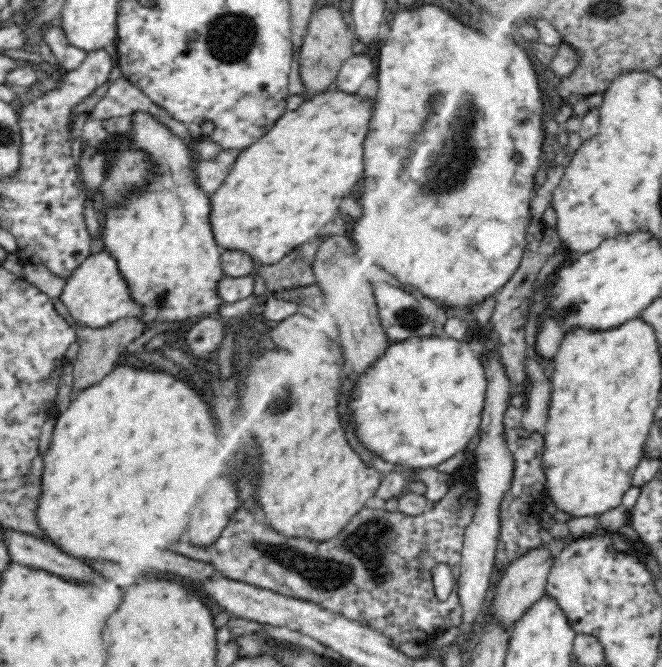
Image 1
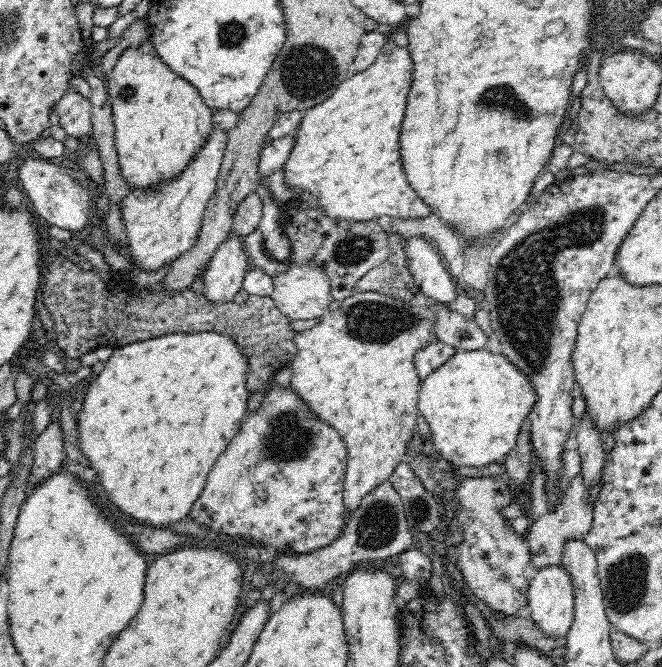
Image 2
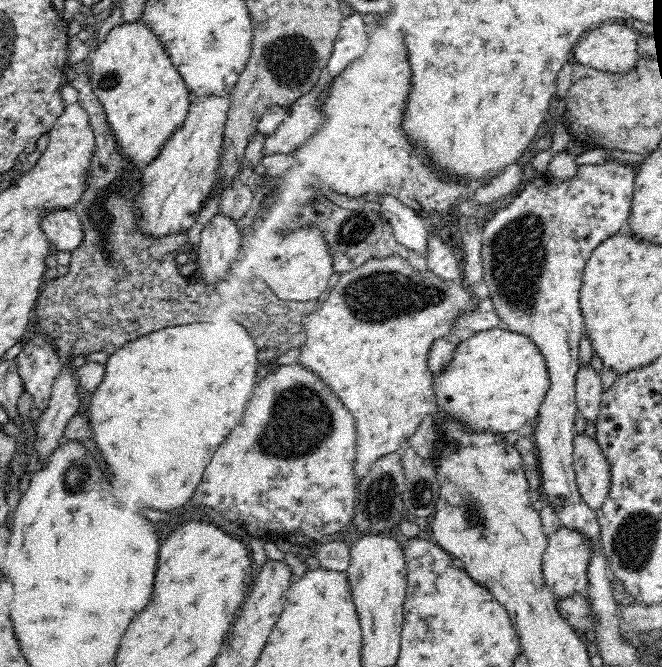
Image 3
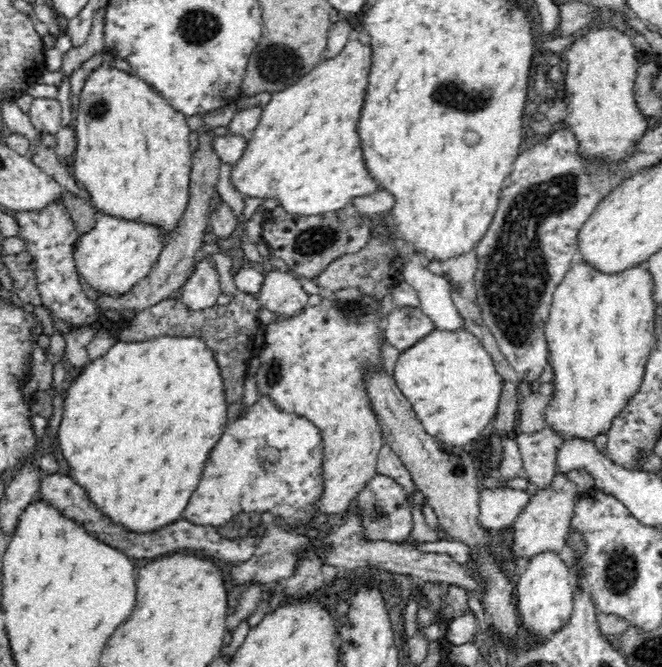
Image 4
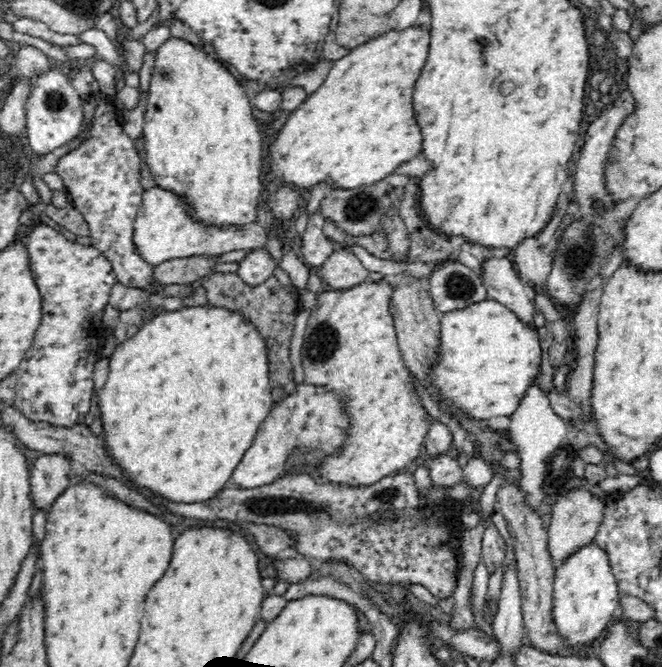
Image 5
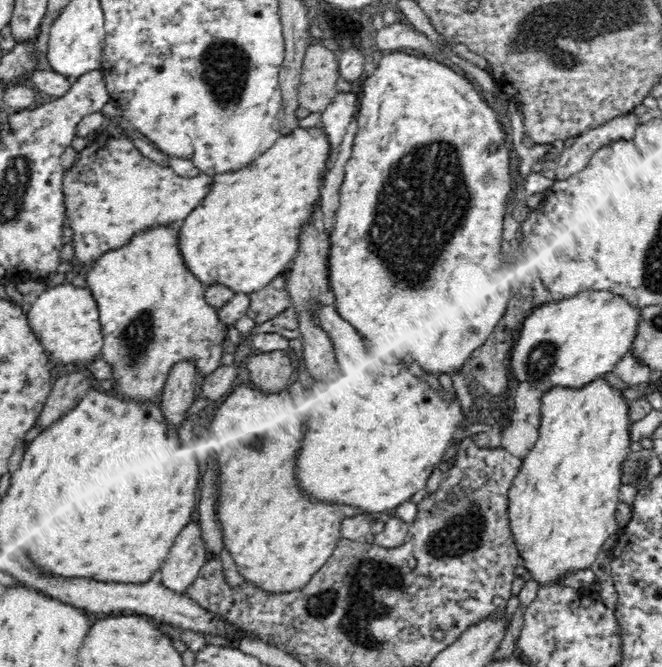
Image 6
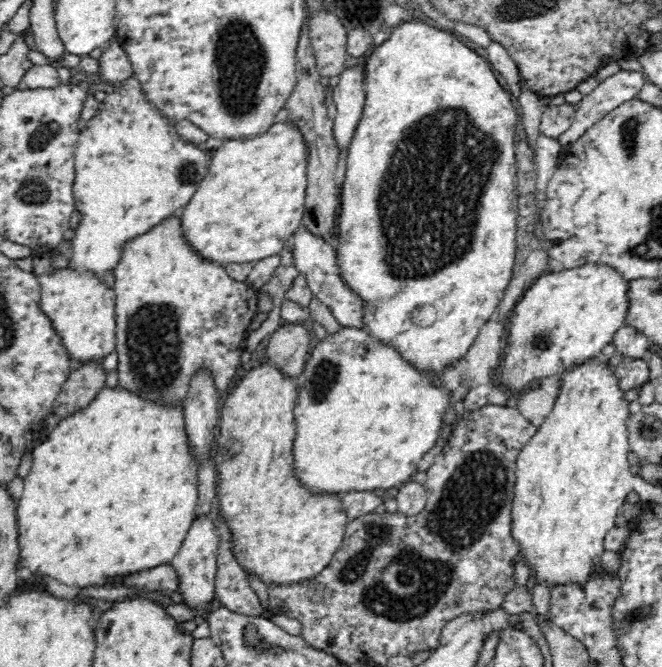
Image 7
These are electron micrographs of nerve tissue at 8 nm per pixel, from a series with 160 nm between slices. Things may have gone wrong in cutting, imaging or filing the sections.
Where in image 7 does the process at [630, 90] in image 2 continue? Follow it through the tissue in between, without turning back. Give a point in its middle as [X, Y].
[629, 193]

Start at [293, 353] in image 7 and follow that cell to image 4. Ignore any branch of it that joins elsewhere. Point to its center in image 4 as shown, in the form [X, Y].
[281, 291]

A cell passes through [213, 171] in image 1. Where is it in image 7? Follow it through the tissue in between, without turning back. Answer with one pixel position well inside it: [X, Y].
[132, 168]

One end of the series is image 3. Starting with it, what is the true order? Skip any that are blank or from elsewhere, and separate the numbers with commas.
3, 2, 4, 5, 1, 6, 7

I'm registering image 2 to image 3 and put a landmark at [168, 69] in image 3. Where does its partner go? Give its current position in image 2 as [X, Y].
[188, 69]

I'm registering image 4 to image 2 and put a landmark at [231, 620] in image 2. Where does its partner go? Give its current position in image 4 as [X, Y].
[231, 613]

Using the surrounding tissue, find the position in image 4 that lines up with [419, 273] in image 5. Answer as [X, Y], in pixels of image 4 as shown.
[361, 303]

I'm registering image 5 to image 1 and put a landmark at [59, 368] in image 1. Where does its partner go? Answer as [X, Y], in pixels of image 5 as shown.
[106, 317]

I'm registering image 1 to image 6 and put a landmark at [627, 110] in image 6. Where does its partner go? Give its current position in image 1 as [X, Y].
[647, 57]

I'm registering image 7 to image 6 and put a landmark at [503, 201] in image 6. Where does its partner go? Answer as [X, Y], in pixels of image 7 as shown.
[521, 159]

